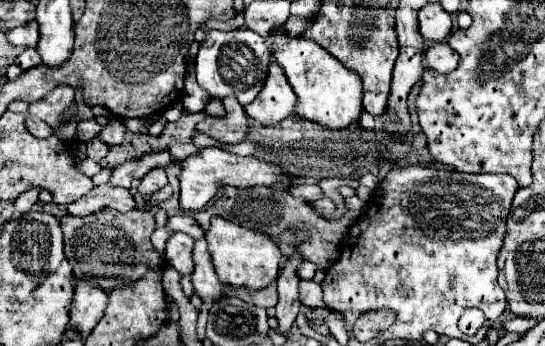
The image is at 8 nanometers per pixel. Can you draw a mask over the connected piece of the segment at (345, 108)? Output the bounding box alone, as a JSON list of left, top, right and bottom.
[271,29,363,129]

